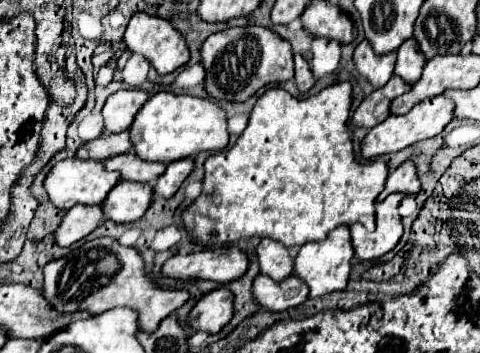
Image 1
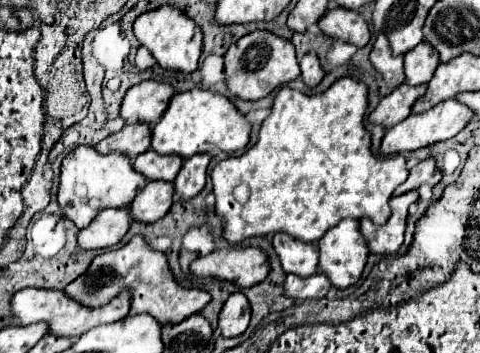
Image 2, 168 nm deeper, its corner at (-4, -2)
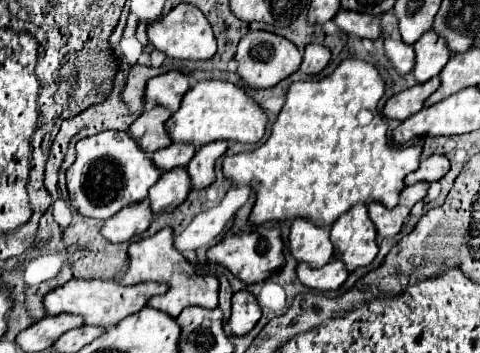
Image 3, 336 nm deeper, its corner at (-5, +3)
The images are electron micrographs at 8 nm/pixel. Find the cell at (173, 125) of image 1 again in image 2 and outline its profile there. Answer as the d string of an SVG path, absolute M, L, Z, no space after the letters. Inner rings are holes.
M191 89L177 93L161 121L153 127L153 151L163 155L181 155L183 159L195 153L217 153L217 151L239 151L245 149L251 139L251 123L239 109L219 93Z

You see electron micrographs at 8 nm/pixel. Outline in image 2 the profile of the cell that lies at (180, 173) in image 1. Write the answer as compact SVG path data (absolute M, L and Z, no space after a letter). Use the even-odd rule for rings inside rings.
M201 153L201 155L193 155L185 159L177 179L173 181L175 193L179 193L183 199L193 199L197 193L201 193L205 187L205 175L207 175L209 161L211 161L209 153Z

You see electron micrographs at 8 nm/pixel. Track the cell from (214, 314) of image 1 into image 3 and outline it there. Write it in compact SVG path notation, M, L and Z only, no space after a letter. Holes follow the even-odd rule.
M240 290L232 296L232 316L228 320L228 328L232 334L242 336L242 334L250 332L256 326L256 322L260 320L260 316L262 316L262 312L260 312L260 306L258 306L254 294Z

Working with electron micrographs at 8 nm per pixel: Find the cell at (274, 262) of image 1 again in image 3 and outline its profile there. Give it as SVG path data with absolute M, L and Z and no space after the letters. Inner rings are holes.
M296 218L290 226L288 248L298 262L306 262L314 268L324 266L332 258L330 228L316 226L312 222Z

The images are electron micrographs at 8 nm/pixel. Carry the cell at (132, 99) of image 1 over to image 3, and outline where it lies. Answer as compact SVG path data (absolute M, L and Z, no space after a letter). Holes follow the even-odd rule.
M170 70L148 80L144 90L144 100L152 100L156 102L156 106L164 106L170 112L176 112L188 88L190 88L188 76L178 70Z

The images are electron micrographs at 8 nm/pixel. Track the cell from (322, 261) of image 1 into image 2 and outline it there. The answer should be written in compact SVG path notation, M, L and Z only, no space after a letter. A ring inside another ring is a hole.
M343 219L335 227L331 227L327 231L327 235L321 237L319 251L321 251L319 269L331 279L333 287L337 287L337 289L345 289L345 287L357 283L363 273L363 267L367 263L367 257L369 257L369 249L367 249L365 239L361 237L357 219Z

